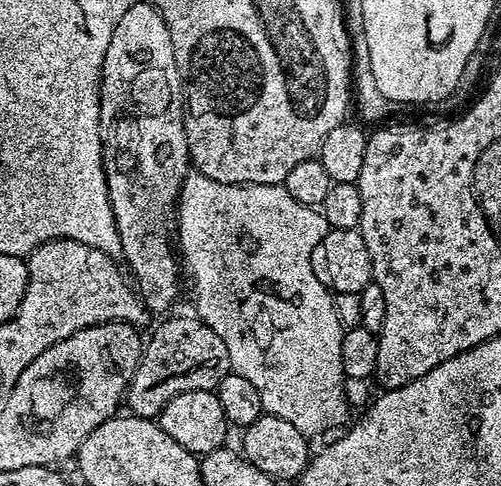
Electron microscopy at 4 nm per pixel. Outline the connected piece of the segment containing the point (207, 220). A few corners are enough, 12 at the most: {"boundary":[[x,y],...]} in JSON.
{"boundary":[[187,172],[196,315],[271,417],[346,421],[327,223]]}

